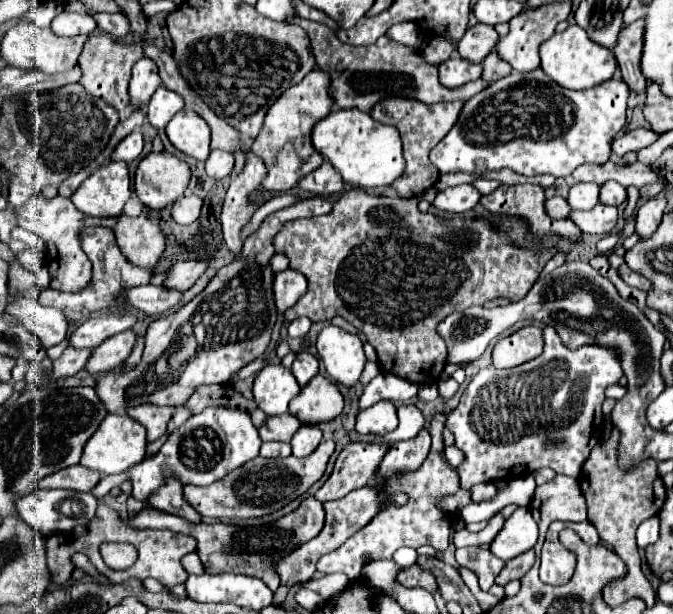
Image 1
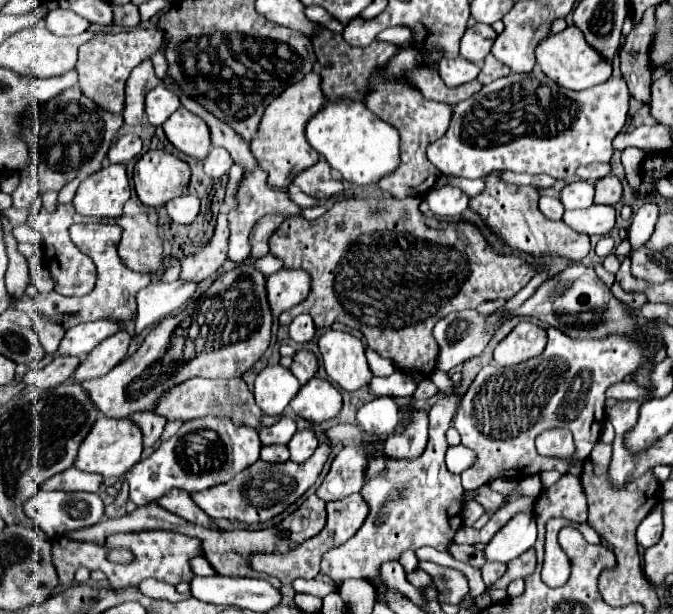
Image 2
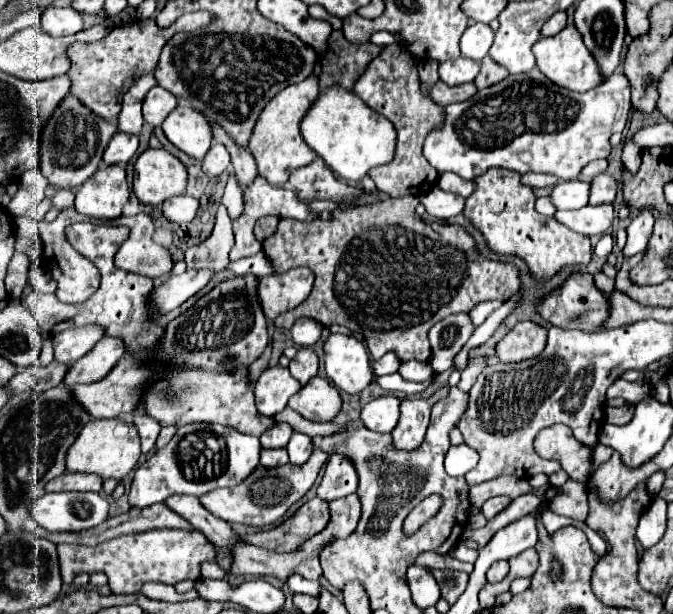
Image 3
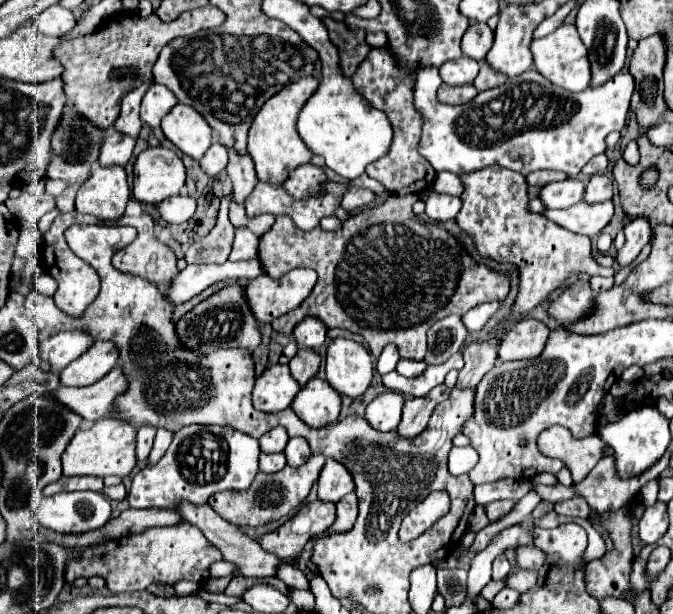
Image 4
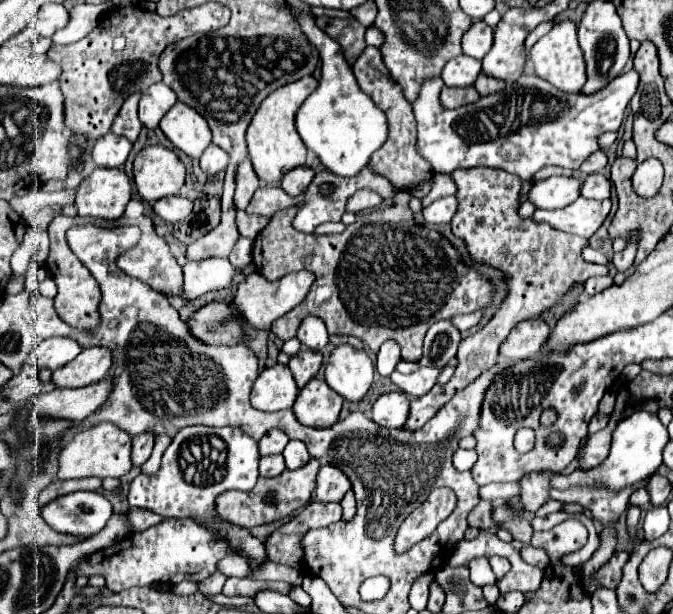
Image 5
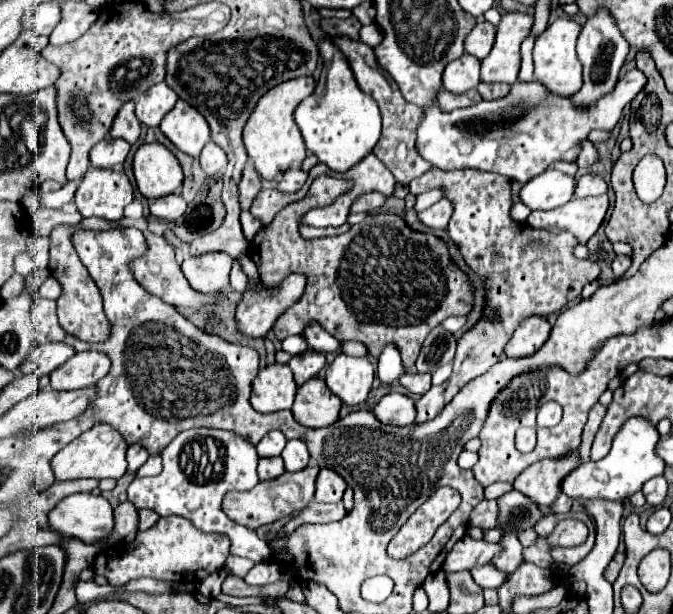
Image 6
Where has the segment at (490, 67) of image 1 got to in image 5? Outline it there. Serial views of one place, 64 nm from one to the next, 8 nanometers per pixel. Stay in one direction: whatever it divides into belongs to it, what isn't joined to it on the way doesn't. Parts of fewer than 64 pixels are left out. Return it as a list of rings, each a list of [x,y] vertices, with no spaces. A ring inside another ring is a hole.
[[[480,74],[478,80],[476,80],[476,86],[474,86],[474,88],[478,90],[480,96],[488,96],[488,94],[494,94],[494,92],[504,90],[504,86],[506,86],[504,80],[496,80],[496,78],[492,78],[492,76]]]

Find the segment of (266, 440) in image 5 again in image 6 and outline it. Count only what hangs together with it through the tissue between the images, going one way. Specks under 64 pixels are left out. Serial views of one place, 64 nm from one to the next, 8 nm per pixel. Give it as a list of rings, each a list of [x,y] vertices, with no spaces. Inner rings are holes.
[[[272,430],[272,432],[268,432],[258,444],[256,444],[256,448],[258,448],[258,456],[260,458],[270,458],[270,456],[280,456],[280,452],[284,450],[284,446],[286,446],[286,436],[280,432],[280,430]]]

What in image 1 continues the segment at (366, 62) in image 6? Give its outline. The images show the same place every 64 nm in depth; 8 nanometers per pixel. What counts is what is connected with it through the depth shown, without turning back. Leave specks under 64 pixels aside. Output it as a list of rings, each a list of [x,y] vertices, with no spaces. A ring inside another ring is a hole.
[[[390,98],[390,100],[384,100],[374,106],[370,116],[382,124],[394,124],[402,136],[406,172],[400,176],[400,180],[396,180],[392,184],[400,198],[412,198],[436,184],[440,172],[428,160],[428,154],[450,132],[452,124],[456,124],[456,116],[460,116],[460,108],[464,108],[464,102],[444,102],[442,106],[438,106],[438,104],[426,106],[418,100],[406,100],[406,98]]]

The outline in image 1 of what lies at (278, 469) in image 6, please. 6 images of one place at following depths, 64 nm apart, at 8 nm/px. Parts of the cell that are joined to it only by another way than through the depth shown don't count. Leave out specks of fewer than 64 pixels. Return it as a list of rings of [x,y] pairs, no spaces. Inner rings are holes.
[[[264,442],[260,448],[260,456],[264,458],[286,458],[292,454],[290,444],[280,444],[280,442]]]

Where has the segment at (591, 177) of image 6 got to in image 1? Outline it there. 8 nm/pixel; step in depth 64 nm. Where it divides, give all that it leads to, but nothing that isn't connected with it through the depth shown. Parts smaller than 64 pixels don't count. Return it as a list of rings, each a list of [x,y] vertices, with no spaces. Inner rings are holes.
[[[610,180],[600,186],[600,202],[610,206],[620,206],[624,200],[626,200],[626,188],[620,186],[618,182]]]

